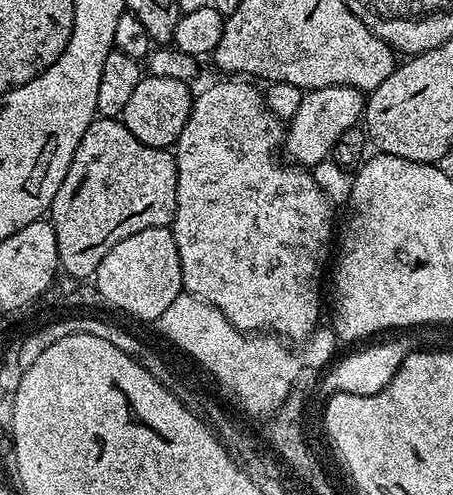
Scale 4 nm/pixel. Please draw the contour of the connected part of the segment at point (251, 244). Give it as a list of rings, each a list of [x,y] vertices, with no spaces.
[[[247,80],[223,81],[227,82],[219,82],[216,86],[211,86],[208,90],[201,91],[200,94],[198,91],[194,95],[189,120],[185,120],[185,128],[181,128],[181,136],[175,141],[173,147],[177,164],[177,208],[175,209],[175,220],[169,229],[175,233],[177,252],[181,256],[183,288],[186,293],[205,300],[210,306],[217,307],[238,330],[270,332],[272,335],[290,340],[292,343],[299,341],[302,343],[304,340],[310,339],[320,325],[319,297],[322,294],[324,297],[325,294],[325,271],[328,269],[329,259],[333,254],[333,234],[331,238],[333,204],[324,196],[321,188],[317,188],[314,173],[310,169],[298,164],[288,164],[281,157],[281,143],[285,138],[285,126],[280,118],[273,116],[273,112],[269,112],[260,87],[255,87],[258,85]]]

